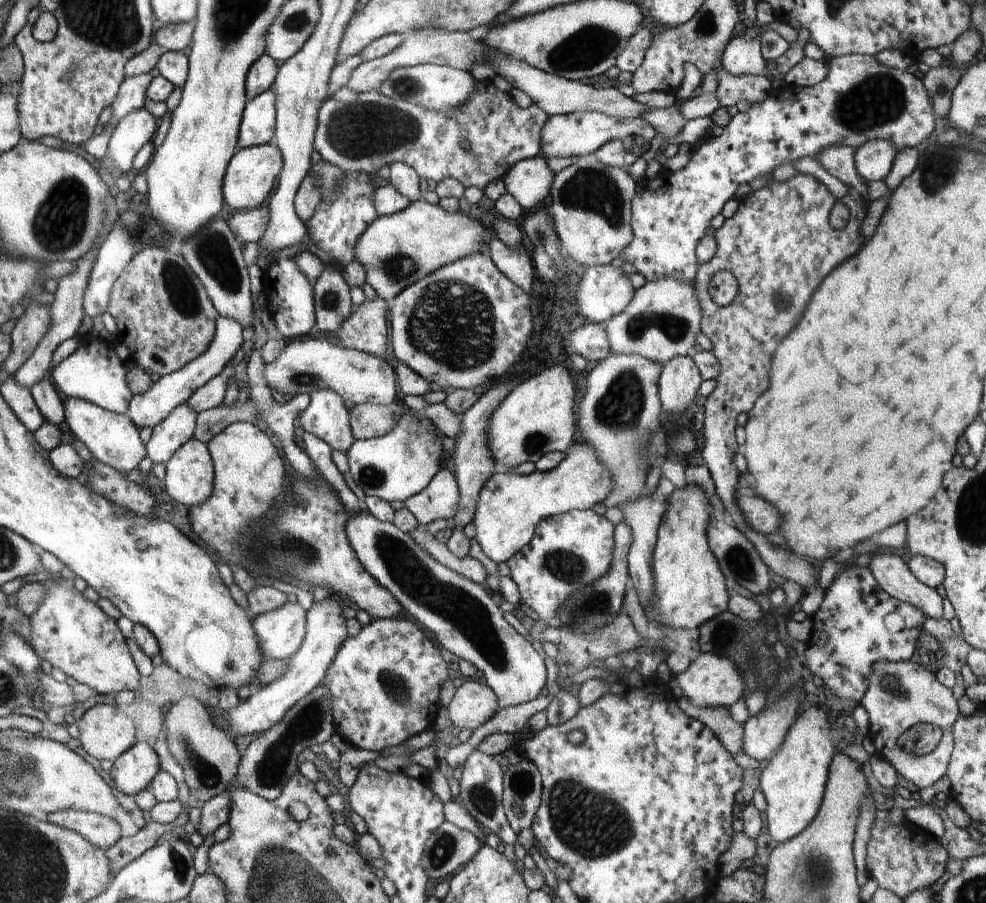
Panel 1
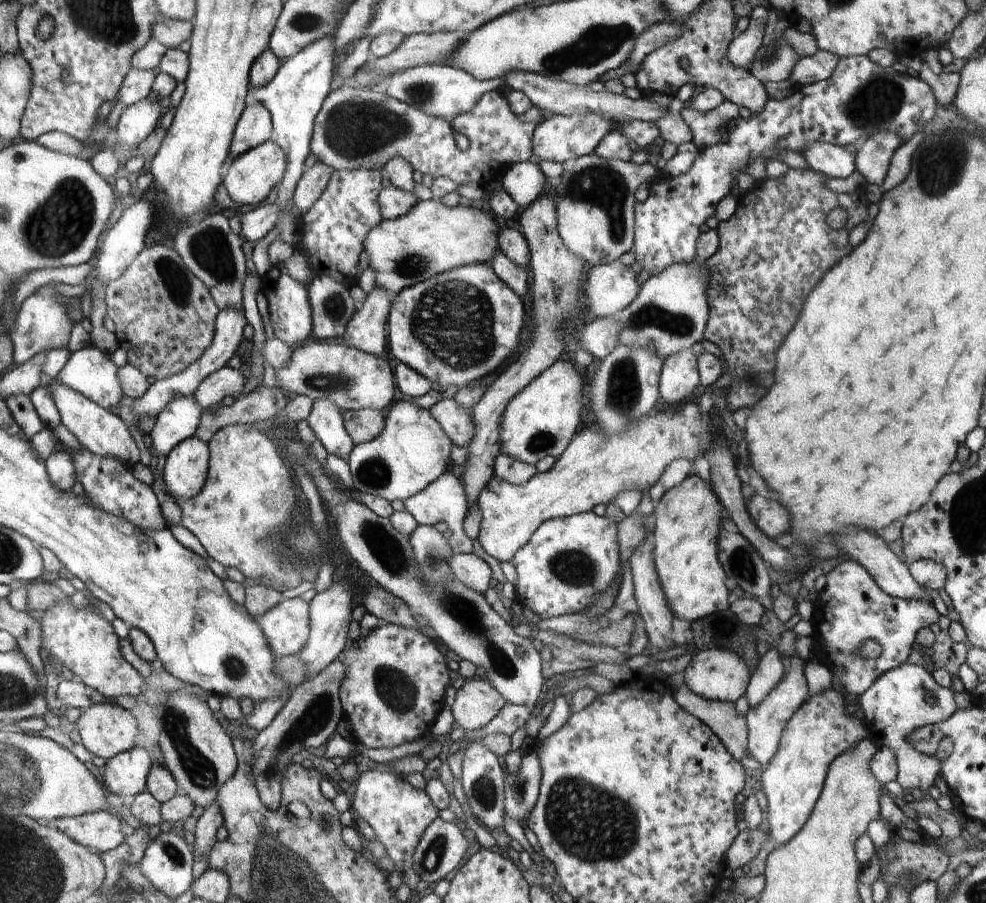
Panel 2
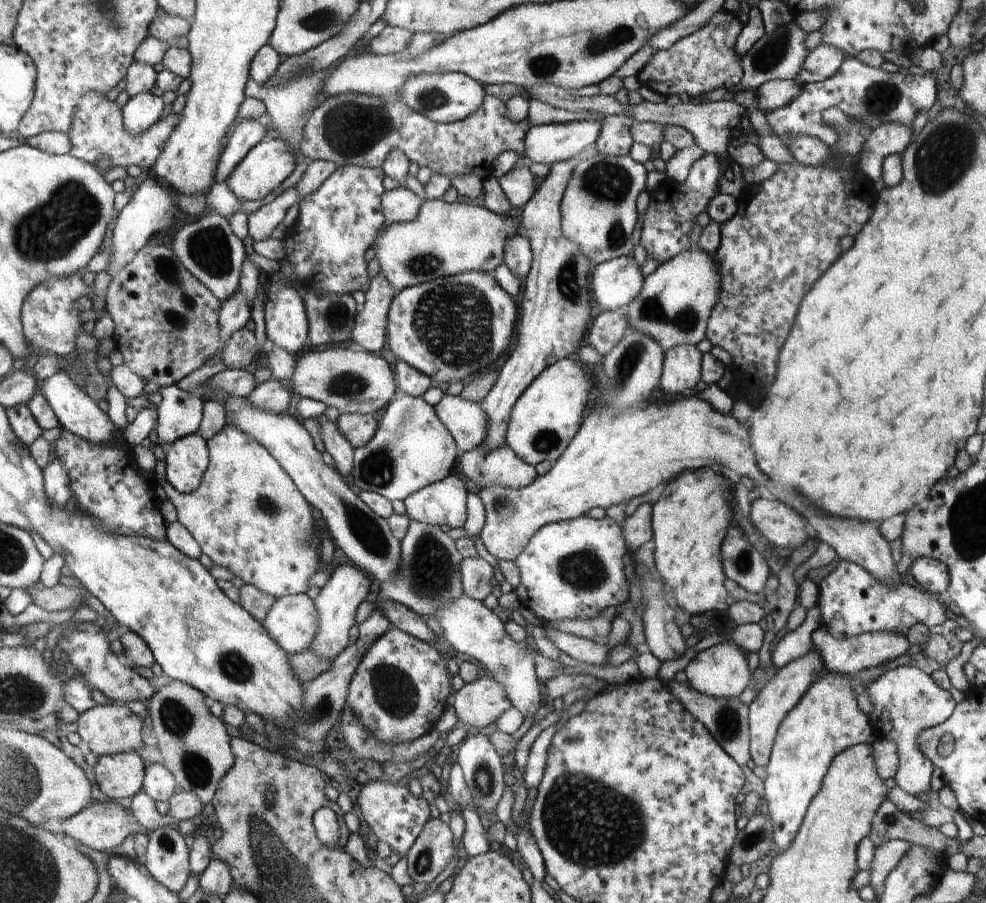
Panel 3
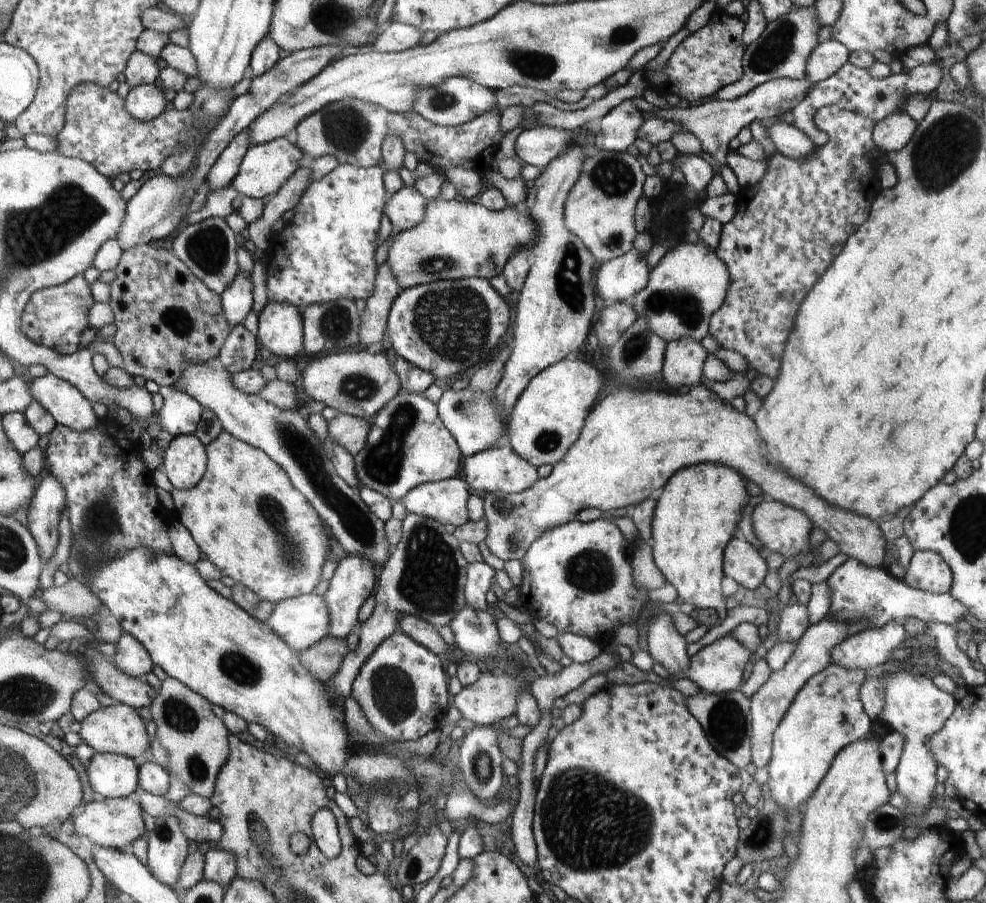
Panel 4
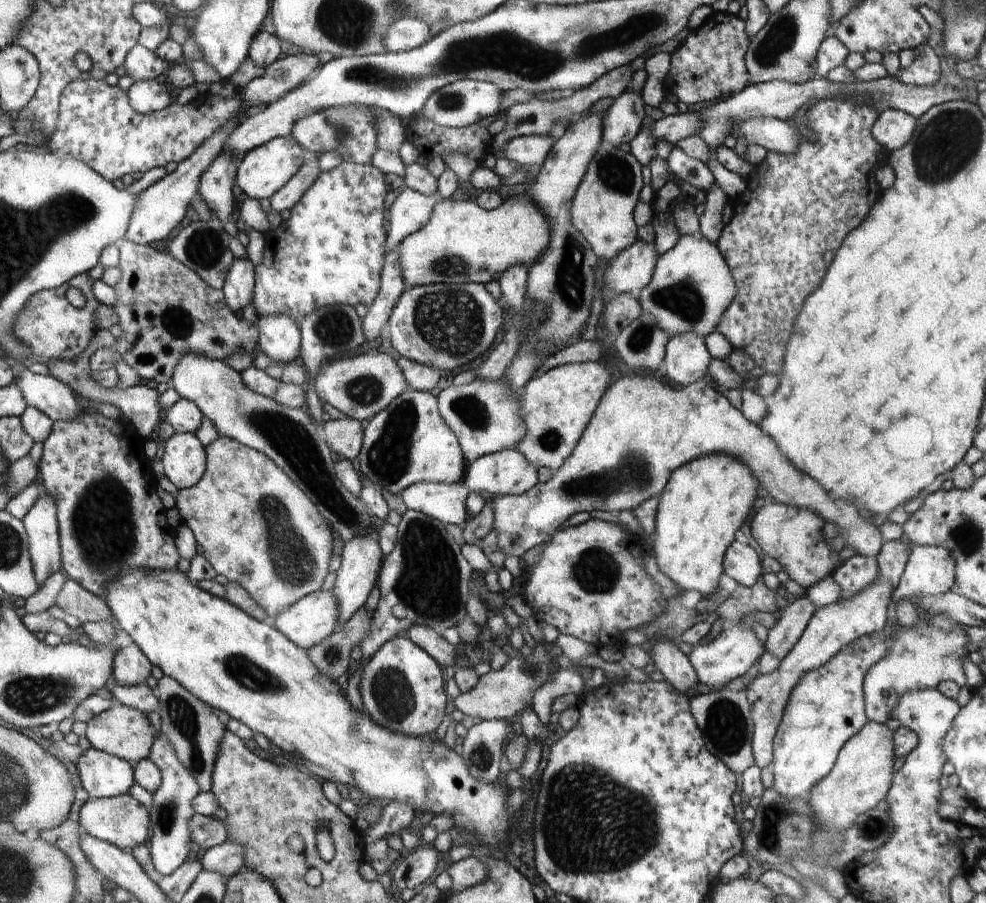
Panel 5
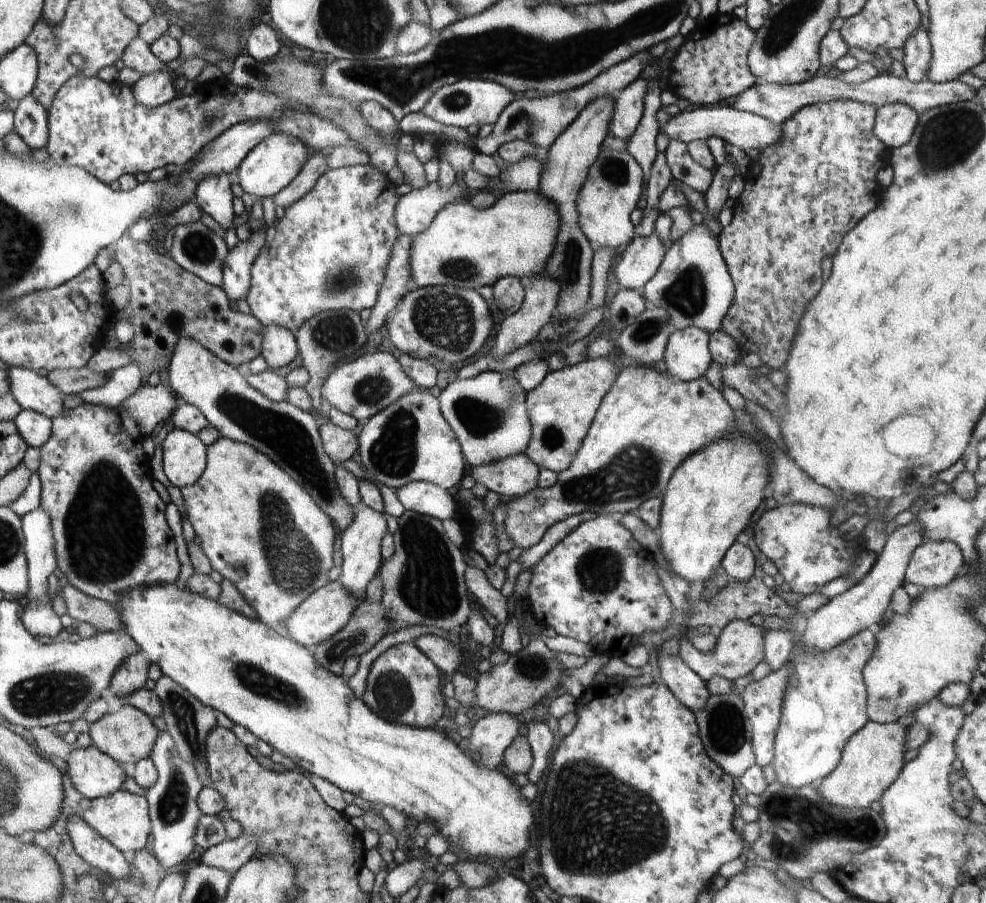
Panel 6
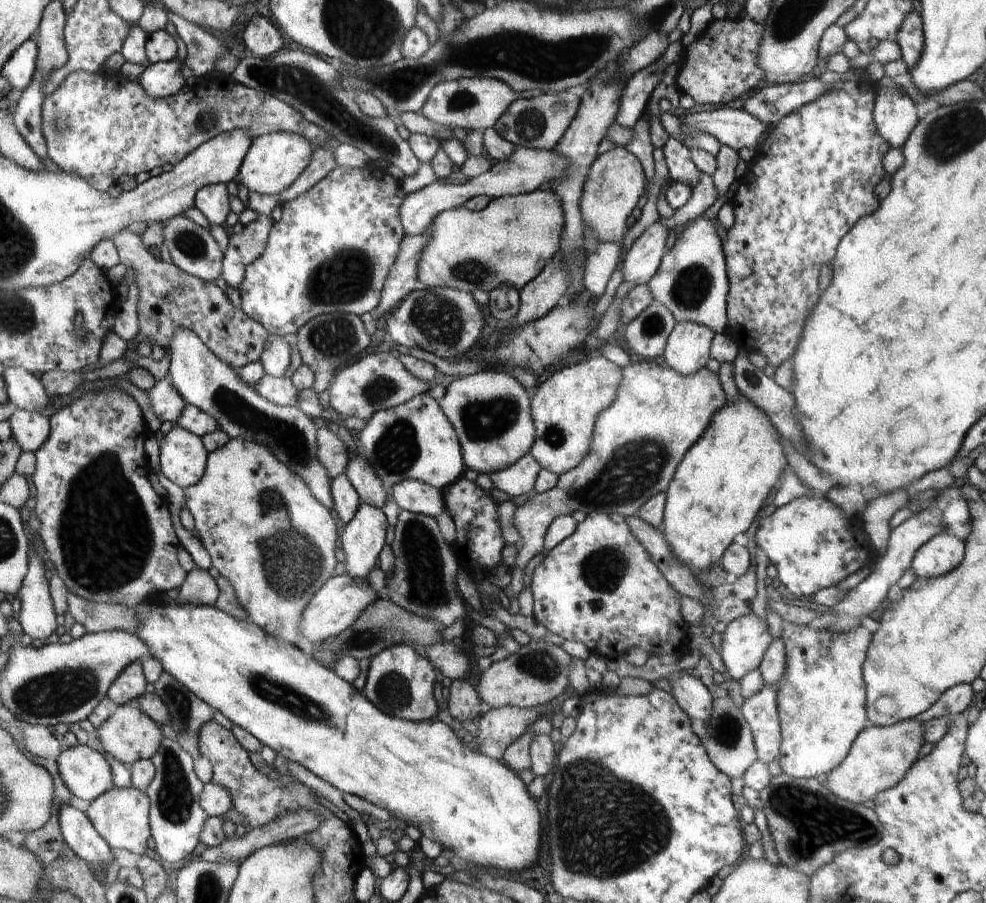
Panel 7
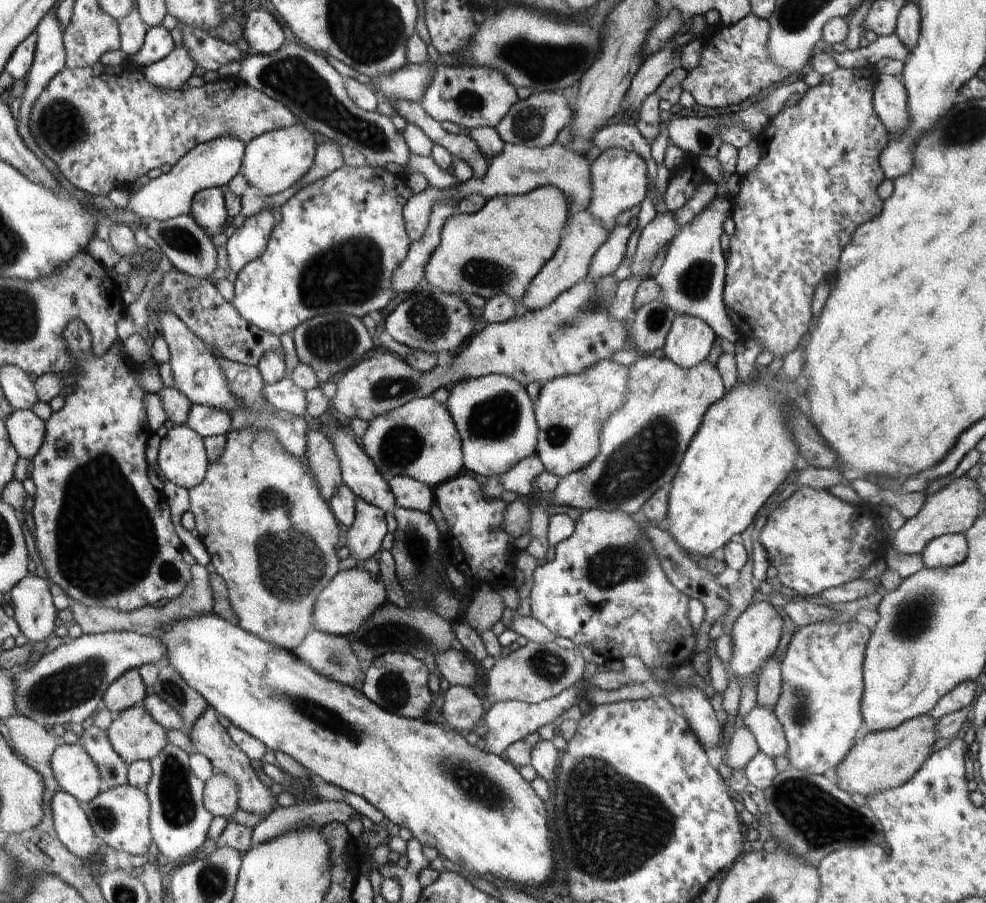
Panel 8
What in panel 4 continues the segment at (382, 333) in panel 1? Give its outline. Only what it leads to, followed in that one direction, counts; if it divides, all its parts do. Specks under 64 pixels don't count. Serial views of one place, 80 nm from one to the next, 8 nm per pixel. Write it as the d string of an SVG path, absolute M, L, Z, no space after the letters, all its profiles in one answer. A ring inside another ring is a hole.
M383 262L377 268L376 288L373 290L372 296L366 299L366 308L361 316L360 338L362 338L362 342L366 346L378 344L382 340L382 336L386 340L387 316L392 303L400 292L402 292L402 288L391 271L390 265L387 262Z

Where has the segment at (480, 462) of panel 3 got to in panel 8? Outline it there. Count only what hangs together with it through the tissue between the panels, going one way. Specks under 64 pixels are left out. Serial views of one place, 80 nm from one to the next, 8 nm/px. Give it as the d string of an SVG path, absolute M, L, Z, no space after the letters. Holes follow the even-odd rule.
M535 454L517 462L508 472L498 476L505 491L526 496L532 492L532 484L538 474L544 471L544 465Z

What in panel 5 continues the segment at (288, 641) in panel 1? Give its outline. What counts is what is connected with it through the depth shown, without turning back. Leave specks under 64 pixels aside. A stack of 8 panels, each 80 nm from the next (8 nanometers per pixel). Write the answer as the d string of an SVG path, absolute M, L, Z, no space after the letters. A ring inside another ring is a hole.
M332 590L314 591L274 619L282 634L309 650L338 630L338 602Z

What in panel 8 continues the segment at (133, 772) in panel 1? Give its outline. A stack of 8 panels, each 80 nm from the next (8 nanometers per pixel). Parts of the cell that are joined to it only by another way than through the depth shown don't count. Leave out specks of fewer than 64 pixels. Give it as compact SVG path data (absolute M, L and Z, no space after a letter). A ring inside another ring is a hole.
M62 742L52 751L53 755L50 757L49 765L59 788L71 794L77 801L94 801L105 789L96 760L80 743L69 745Z

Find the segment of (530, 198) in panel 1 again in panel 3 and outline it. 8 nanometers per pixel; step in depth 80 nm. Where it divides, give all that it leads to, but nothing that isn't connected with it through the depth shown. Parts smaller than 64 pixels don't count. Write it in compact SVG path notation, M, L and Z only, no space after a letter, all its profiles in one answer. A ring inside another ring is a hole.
M526 161L520 162L515 169L499 178L498 182L510 204L520 210L530 200L538 184L528 170Z

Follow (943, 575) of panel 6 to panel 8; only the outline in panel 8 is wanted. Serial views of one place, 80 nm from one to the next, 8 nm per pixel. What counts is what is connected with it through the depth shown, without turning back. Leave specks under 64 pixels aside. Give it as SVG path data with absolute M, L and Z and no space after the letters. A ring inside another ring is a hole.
M948 533L931 540L920 553L925 567L953 567L967 557L967 538L962 533Z

